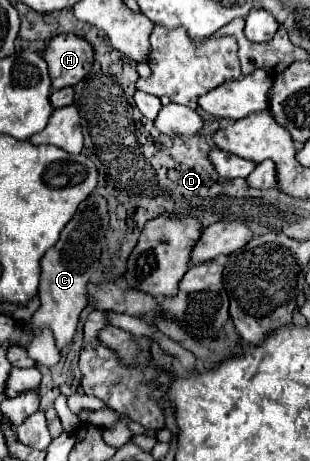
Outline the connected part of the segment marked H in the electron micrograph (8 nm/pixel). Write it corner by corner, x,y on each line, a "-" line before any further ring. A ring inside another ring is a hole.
58,34
48,40
42,58
48,64
52,90
60,90
78,84
90,72
94,50
86,40
74,34

